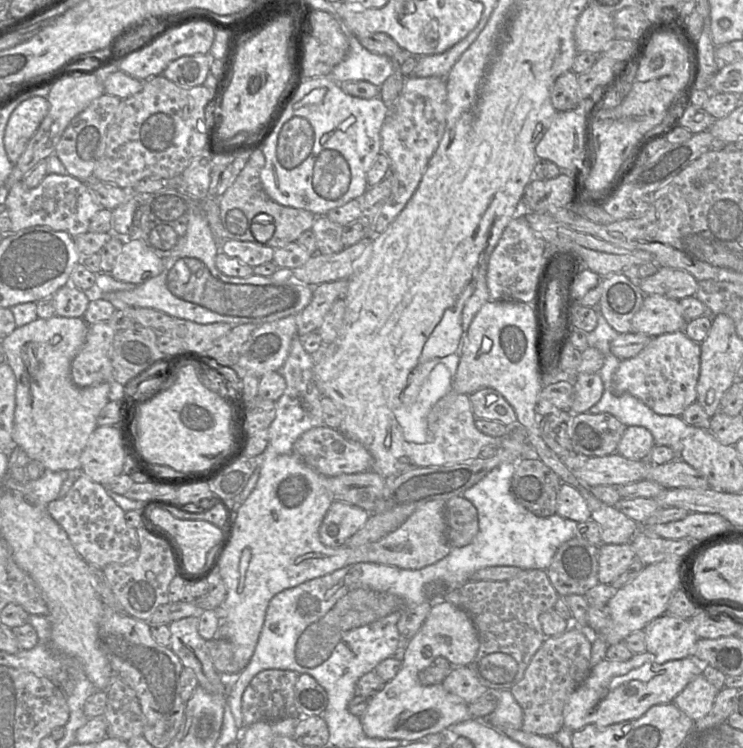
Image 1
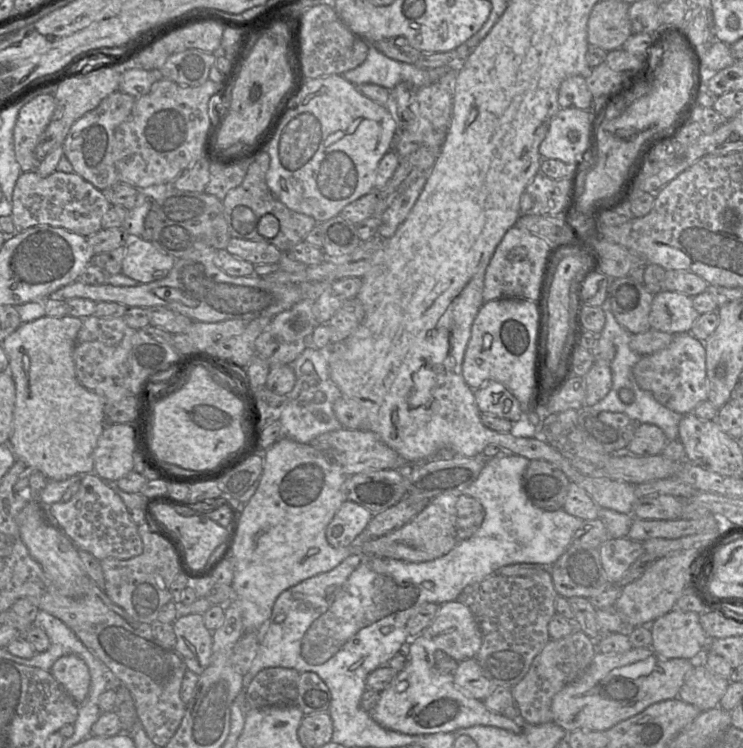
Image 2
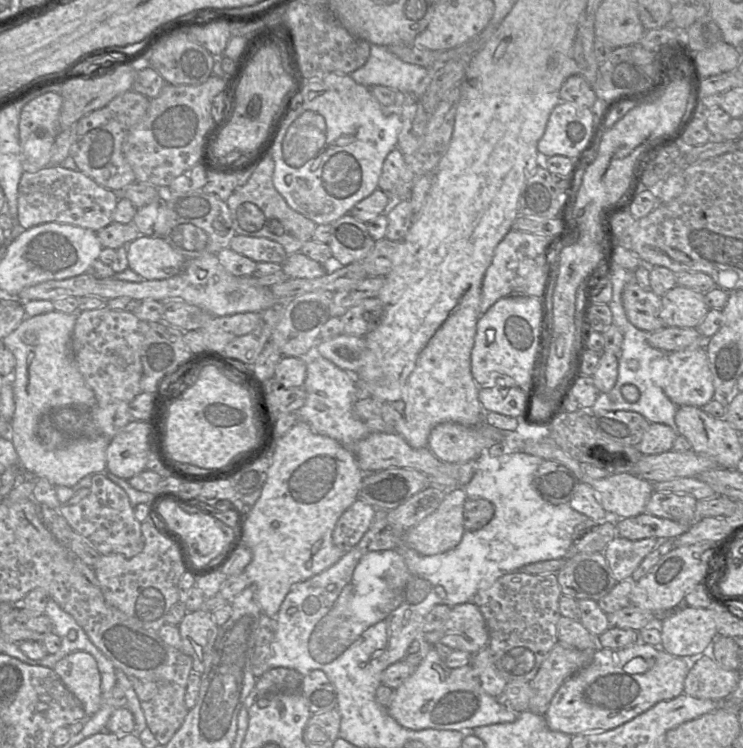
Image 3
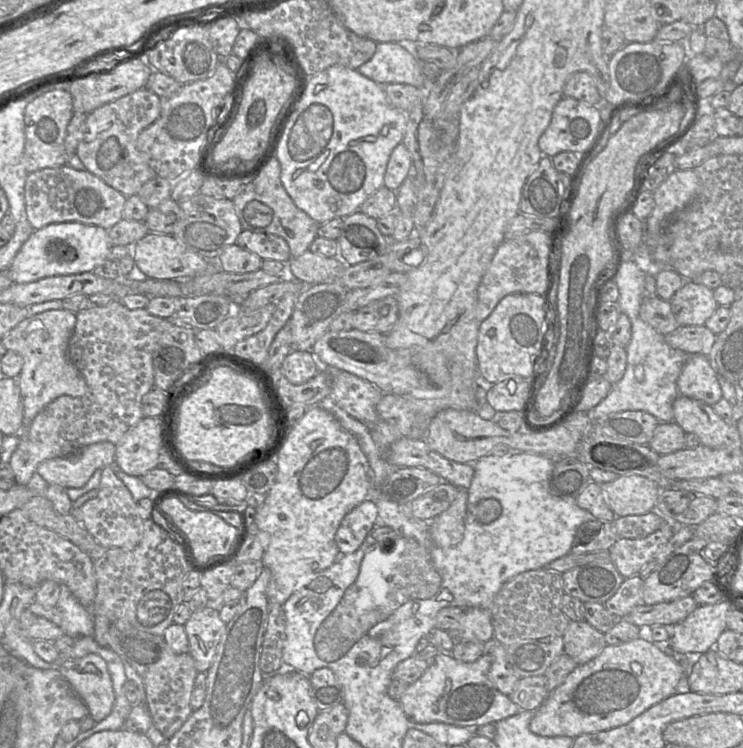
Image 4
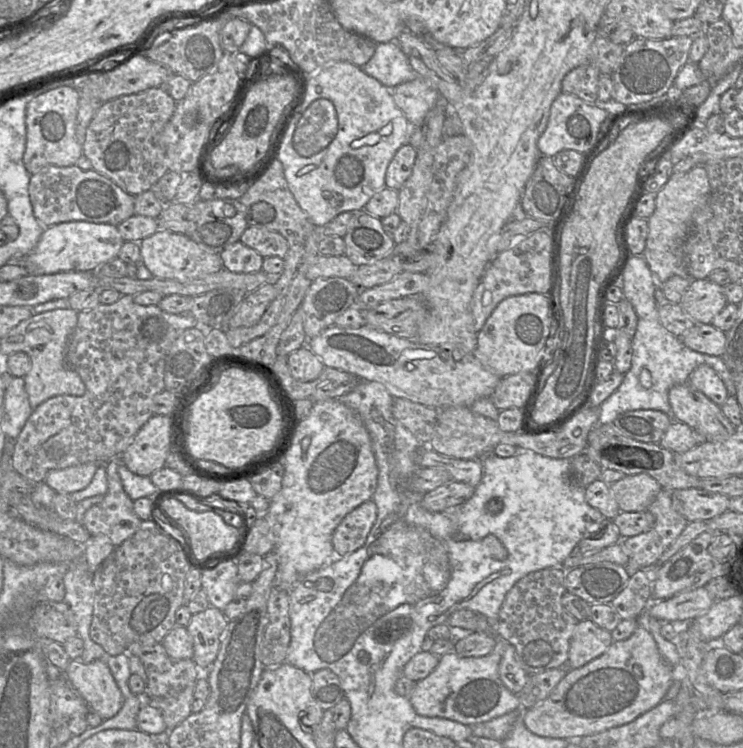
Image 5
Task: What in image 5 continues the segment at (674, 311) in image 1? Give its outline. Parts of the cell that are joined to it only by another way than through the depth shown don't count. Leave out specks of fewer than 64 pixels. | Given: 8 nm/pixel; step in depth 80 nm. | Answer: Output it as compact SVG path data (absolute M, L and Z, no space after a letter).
M708 278L692 279L679 303L696 324L711 324L727 304L723 286Z

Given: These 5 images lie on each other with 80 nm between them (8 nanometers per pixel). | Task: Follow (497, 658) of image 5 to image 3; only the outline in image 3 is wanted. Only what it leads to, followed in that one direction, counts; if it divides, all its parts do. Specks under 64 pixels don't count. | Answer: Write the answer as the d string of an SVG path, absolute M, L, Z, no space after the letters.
M432 648L416 667L415 672L394 690L388 713L403 727L411 730L427 728L462 730L513 722L519 713L501 705L487 694L471 665L449 668Z

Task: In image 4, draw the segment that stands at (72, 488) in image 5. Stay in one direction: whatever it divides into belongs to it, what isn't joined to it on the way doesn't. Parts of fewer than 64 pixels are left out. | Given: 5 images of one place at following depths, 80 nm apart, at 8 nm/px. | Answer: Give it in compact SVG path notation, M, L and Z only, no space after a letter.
M97 442L75 451L71 455L42 461L36 472L48 484L65 489L84 486L95 470L115 464L115 444Z

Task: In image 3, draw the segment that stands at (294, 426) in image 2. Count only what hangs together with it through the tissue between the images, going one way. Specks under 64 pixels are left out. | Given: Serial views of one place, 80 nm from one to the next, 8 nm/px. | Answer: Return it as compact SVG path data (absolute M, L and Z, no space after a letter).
M317 345L312 346L304 356L307 373L303 387L307 397L304 405L297 411L299 420L305 421L314 432L330 437L345 447L352 447L371 433L354 415L354 403L360 399L359 379L321 356Z

